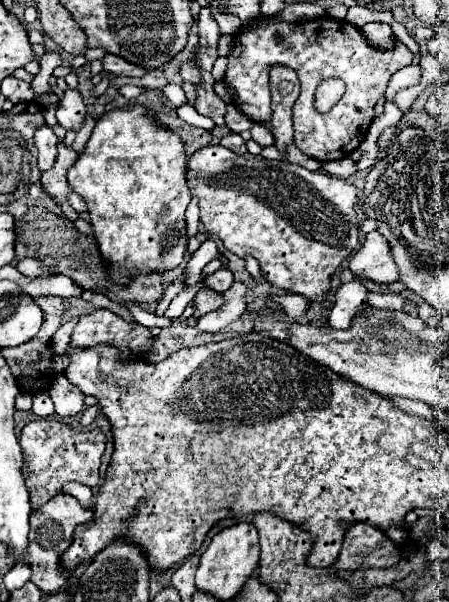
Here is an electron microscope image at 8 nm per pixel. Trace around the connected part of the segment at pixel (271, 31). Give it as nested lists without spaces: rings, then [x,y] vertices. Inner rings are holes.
[[[312,19],[312,21],[300,21],[300,23],[274,23],[274,21],[262,21],[258,27],[246,29],[236,37],[236,45],[232,49],[232,53],[228,55],[228,71],[224,81],[236,91],[234,99],[236,99],[236,107],[246,113],[248,117],[252,117],[252,121],[262,123],[262,125],[270,125],[270,67],[272,65],[284,65],[296,71],[298,81],[300,81],[300,97],[294,103],[294,137],[296,137],[296,147],[318,159],[318,161],[334,161],[334,159],[344,159],[348,157],[366,137],[368,127],[374,119],[374,105],[376,101],[384,95],[388,79],[402,69],[406,63],[412,63],[412,53],[406,45],[398,43],[394,49],[390,51],[380,51],[376,47],[372,47],[364,35],[350,23],[340,21],[340,19]],[[326,77],[340,77],[346,83],[346,93],[340,99],[340,103],[328,111],[328,113],[318,113],[314,109],[314,91],[318,87],[318,83],[322,83]]]

